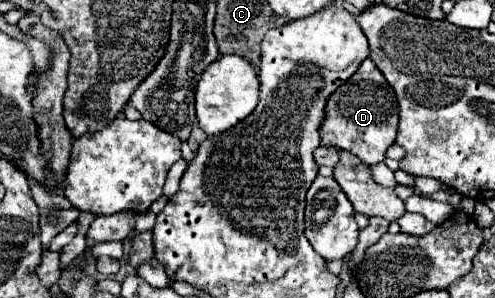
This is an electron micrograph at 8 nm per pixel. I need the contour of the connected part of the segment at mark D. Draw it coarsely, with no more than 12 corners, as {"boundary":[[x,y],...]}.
{"boundary":[[366,59],[326,101],[322,145],[384,161],[398,103]]}

